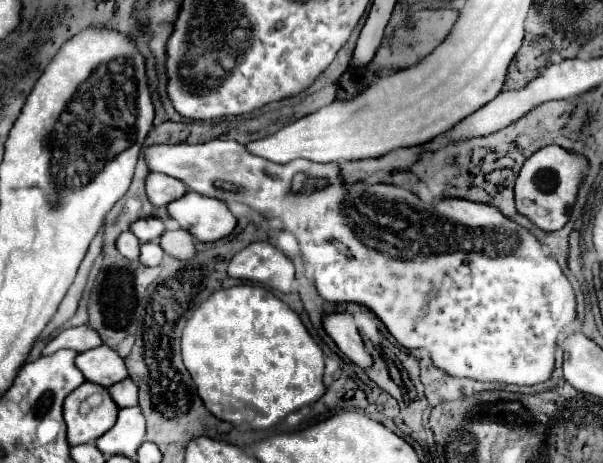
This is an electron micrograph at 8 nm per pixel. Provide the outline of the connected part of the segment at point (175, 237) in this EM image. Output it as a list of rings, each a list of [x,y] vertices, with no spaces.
[[[184,229],[164,231],[164,235],[160,235],[160,247],[176,259],[190,259],[194,255],[194,239]]]

